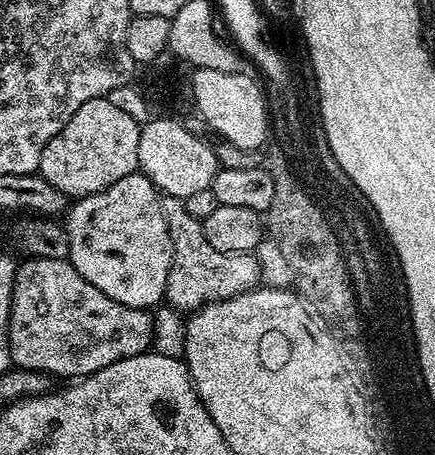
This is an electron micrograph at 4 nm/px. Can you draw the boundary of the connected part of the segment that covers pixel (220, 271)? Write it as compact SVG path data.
M169 197L162 199L162 216L166 219L166 224L170 230L170 240L174 243L174 256L172 265L168 269L168 285L166 286L165 302L173 307L175 311L183 313L193 313L201 307L206 307L210 303L219 303L225 299L231 299L237 295L242 295L245 291L253 291L259 286L262 278L262 270L258 264L257 254L240 252L220 252L209 244L203 231L203 224L192 213L188 213L185 202L180 199Z

